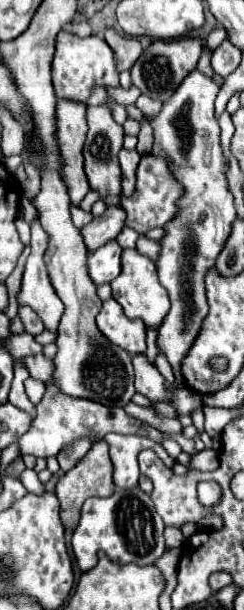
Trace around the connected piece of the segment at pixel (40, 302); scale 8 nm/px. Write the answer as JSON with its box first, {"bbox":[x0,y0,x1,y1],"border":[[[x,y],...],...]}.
{"bbox":[17,216,64,332],"border":[[[38,216],[30,224],[30,228],[32,228],[32,240],[30,240],[32,252],[30,252],[26,268],[24,268],[22,288],[20,288],[17,301],[19,306],[34,308],[40,314],[40,318],[44,320],[46,328],[54,332],[58,328],[58,322],[60,322],[62,312],[64,312],[64,304],[56,296],[52,282],[46,274],[44,252],[48,248],[50,236],[46,234],[46,230],[42,230]]]}

